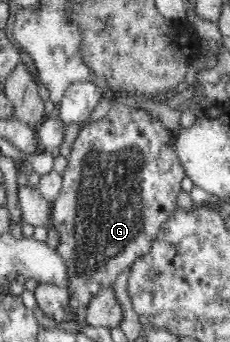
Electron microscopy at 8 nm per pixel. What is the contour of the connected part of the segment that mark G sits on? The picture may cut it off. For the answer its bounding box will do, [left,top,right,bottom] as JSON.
[53,96,185,310]

